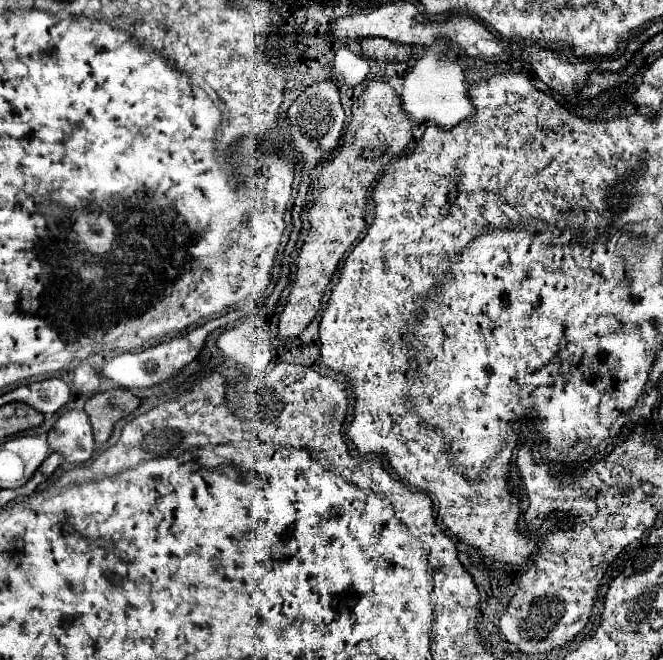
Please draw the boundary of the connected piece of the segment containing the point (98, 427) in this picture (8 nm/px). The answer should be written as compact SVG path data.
M107 390L93 394L87 404L85 412L89 414L89 422L93 426L93 434L97 442L105 442L111 436L113 424L127 414L131 414L139 406L139 400L129 390Z

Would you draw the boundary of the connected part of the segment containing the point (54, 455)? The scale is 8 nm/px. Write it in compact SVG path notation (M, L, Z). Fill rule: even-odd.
M51 452L51 456L41 464L41 474L43 474L45 478L49 478L63 460L65 460L65 458L63 458L59 452Z

